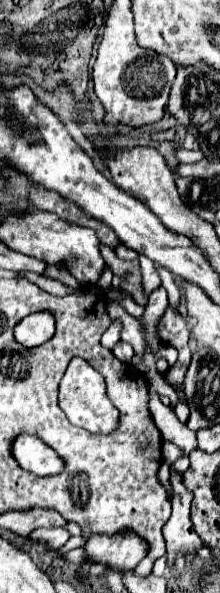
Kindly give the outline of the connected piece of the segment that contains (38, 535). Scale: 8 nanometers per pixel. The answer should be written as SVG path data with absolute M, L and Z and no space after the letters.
M60 527L60 529L36 529L30 535L30 539L34 539L34 541L46 541L52 549L54 547L60 549L70 539L70 533L64 527Z

